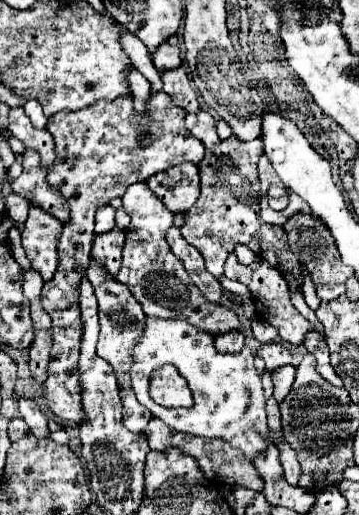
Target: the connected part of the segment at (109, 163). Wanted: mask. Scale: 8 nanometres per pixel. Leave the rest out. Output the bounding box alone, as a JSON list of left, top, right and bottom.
[40,91,204,423]

